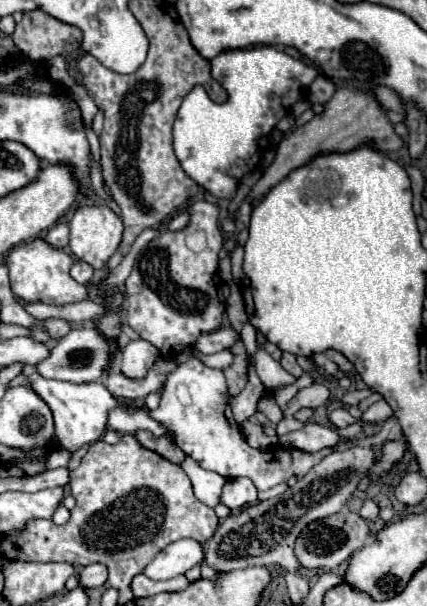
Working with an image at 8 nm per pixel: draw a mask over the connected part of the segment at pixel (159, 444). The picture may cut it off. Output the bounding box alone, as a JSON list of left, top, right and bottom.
[135,431,185,463]

